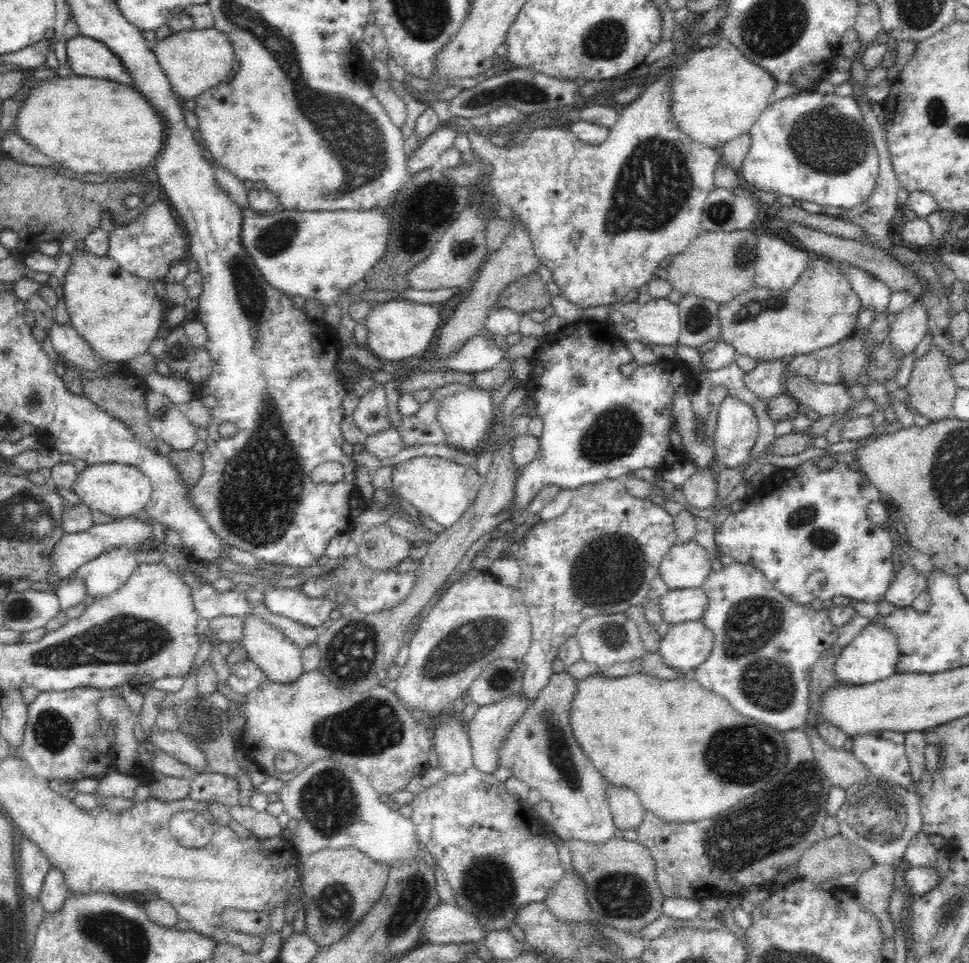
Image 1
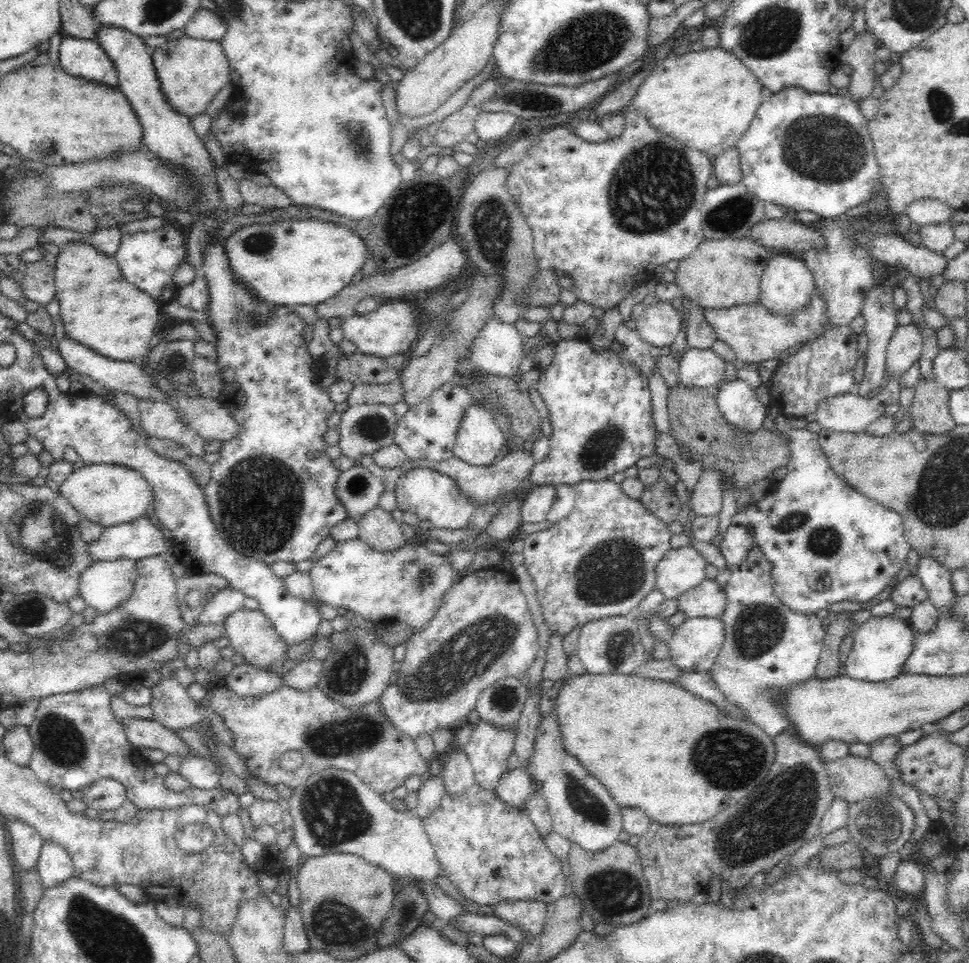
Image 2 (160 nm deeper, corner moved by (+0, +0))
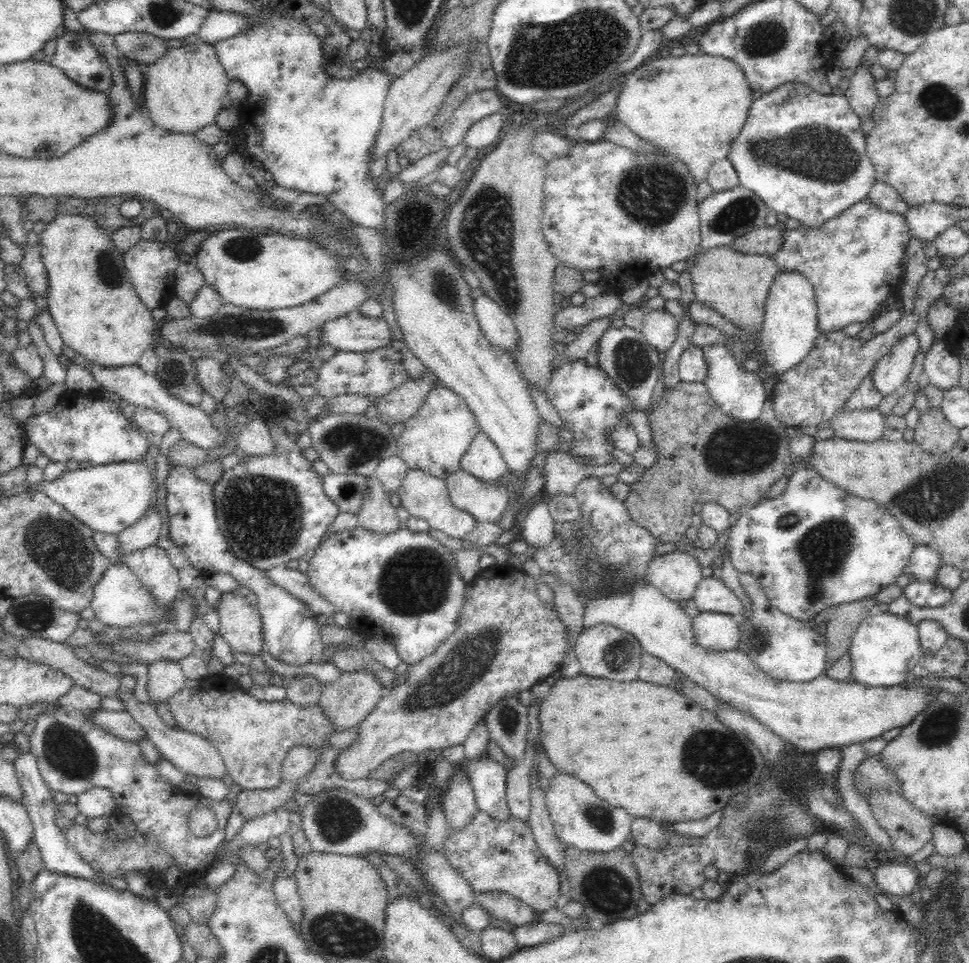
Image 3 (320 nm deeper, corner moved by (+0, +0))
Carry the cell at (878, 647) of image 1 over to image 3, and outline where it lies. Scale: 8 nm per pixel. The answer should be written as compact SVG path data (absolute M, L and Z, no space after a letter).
M876 611L856 628L848 655L851 658L851 677L864 687L888 688L903 685L923 652L917 625L890 612Z

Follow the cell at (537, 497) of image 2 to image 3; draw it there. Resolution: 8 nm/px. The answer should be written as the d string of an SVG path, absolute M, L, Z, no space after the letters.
M545 493L544 497L540 497L538 502L531 505L530 511L521 524L524 542L528 544L530 551L546 548L554 538L554 524L556 521L549 511L548 497Z

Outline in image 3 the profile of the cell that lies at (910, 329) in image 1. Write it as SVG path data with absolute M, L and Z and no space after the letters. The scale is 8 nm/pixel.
M912 333L903 336L890 352L878 361L872 370L872 383L883 397L902 389L912 370L918 348L919 339Z

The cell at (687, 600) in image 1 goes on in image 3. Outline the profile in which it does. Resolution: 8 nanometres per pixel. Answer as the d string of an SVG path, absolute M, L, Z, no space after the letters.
M704 577L691 596L700 611L728 614L740 618L744 606L722 579Z

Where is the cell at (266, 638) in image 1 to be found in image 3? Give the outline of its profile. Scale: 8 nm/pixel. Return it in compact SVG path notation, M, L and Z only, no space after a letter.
M234 591L222 593L215 609L219 617L219 633L232 652L258 655L264 648L259 608L252 605L247 596Z

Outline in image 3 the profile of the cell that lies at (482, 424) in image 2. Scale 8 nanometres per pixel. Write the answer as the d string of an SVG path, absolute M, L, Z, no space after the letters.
M482 432L464 454L461 467L463 472L495 486L503 484L508 476L508 468L498 448Z

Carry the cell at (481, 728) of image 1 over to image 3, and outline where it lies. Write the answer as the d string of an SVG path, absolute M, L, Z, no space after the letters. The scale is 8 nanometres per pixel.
M485 753L478 760L469 760L464 771L472 785L479 810L496 821L509 821L512 816L507 801L505 766L490 759Z

